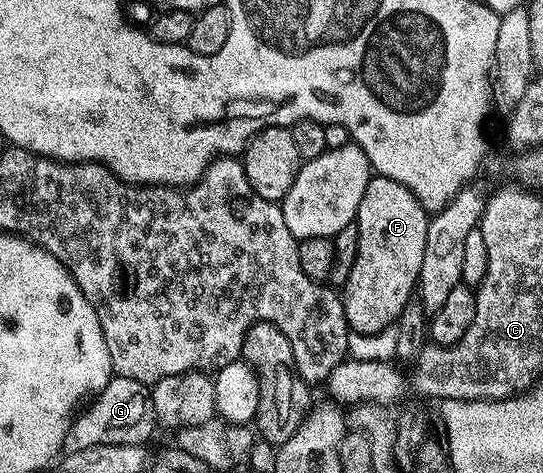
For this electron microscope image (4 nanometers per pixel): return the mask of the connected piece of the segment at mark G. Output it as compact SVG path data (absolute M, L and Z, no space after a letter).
M112 377L108 386L101 393L94 395L91 404L87 411L84 409L74 415L63 441L64 451L81 452L81 448L93 448L93 444L143 446L150 440L151 433L157 430L150 389L137 380Z

